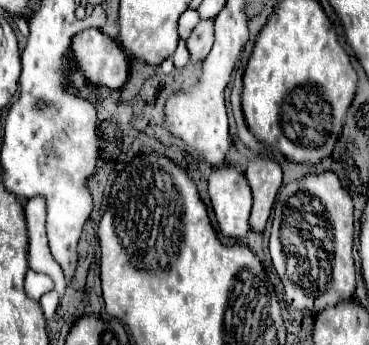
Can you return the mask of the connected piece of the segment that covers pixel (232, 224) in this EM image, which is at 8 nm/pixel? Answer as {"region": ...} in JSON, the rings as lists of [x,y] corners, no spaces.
{"region":[[[234,166],[212,170],[208,194],[218,220],[218,228],[228,238],[244,238],[250,232],[248,218],[252,206],[250,186],[244,174]]]}

